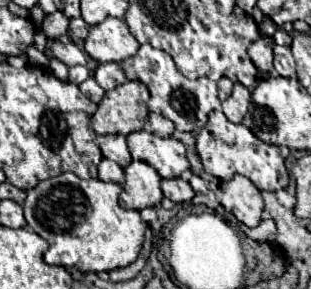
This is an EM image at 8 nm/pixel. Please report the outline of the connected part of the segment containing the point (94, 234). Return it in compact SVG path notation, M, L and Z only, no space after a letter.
M74 173L56 175L32 187L24 201L24 217L28 227L50 245L44 261L66 269L76 267L82 273L112 271L134 263L142 249L146 223L138 211L118 205L120 191L118 183L104 183L100 179L82 181Z

